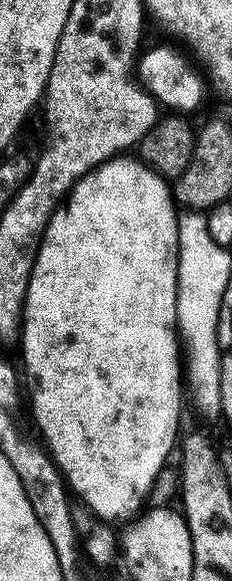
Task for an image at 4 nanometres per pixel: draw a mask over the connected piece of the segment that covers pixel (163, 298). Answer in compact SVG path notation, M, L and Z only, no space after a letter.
M118 155L112 161L105 161L98 167L93 169L87 175L83 175L73 184L73 190L69 193L67 200L59 208L53 212L52 219L49 220L49 226L45 229L45 233L41 236L41 246L37 252L37 258L33 264L33 270L29 276L29 286L27 287L27 295L25 296L25 312L23 314L23 324L21 326L21 335L19 344L21 344L21 353L25 356L25 369L29 372L29 377L33 380L33 417L37 420L37 429L41 432L40 440L43 442L44 448L47 450L54 464L60 469L64 483L72 492L77 492L79 496L85 500L84 508L92 513L94 517L106 522L125 521L128 517L136 518L137 512L141 509L141 504L145 501L145 496L153 489L153 484L157 481L157 476L165 469L165 464L169 461L169 456L174 456L175 446L179 441L179 432L177 428L181 425L181 391L183 395L183 362L182 352L179 348L177 321L176 321L176 291L177 291L177 258L179 253L179 235L177 234L177 222L179 216L178 206L173 200L171 185L166 178L160 173L156 173L150 169L144 161L134 159L132 161L129 155Z

